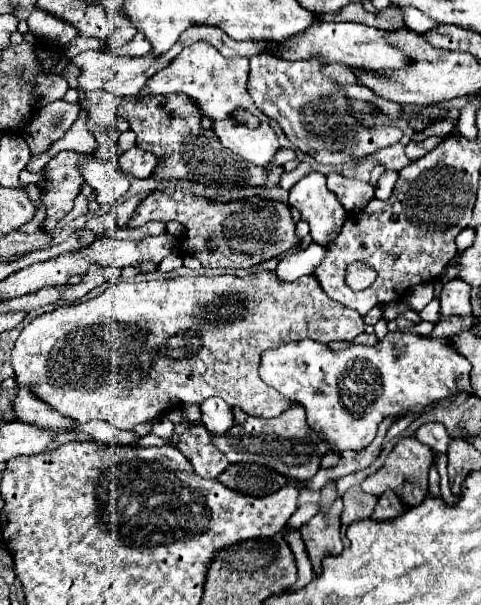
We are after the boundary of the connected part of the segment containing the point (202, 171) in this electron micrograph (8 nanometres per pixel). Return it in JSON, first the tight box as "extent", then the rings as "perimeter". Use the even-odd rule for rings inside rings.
{"extent":[118,95,286,189],"perimeter":[[[148,95],[146,99],[126,99],[118,107],[118,115],[130,123],[130,129],[136,133],[136,147],[148,153],[154,153],[158,163],[154,175],[166,181],[192,181],[204,187],[216,189],[234,189],[234,187],[264,187],[272,189],[280,183],[280,177],[286,173],[280,165],[252,165],[238,155],[230,155],[222,147],[214,131],[202,127],[202,111],[186,99],[186,95]]]}

